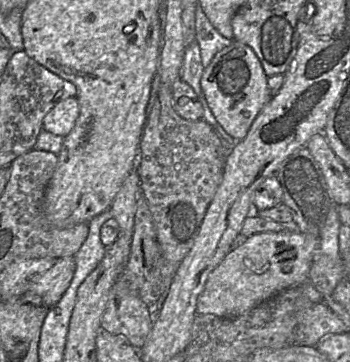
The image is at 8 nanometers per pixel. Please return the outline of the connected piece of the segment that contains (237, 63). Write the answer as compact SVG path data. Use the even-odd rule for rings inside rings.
M235 40L204 68L201 77L203 94L217 122L232 138L243 140L261 109L272 98L267 79L253 49Z

